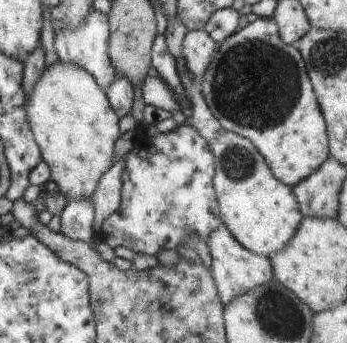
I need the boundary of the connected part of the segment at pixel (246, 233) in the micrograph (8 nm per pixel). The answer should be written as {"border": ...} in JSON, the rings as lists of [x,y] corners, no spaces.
{"border":[[[183,56],[175,60],[176,71],[182,86],[185,87],[190,101],[188,124],[208,141],[212,150],[215,167],[213,188],[219,205],[219,213],[225,226],[232,233],[232,237],[250,253],[271,258],[278,251],[282,251],[288,241],[296,235],[300,227],[302,214],[298,202],[294,197],[293,187],[278,181],[264,157],[249,139],[234,132],[226,131],[218,119],[208,109],[201,88],[194,84],[192,75],[188,73]]]}

